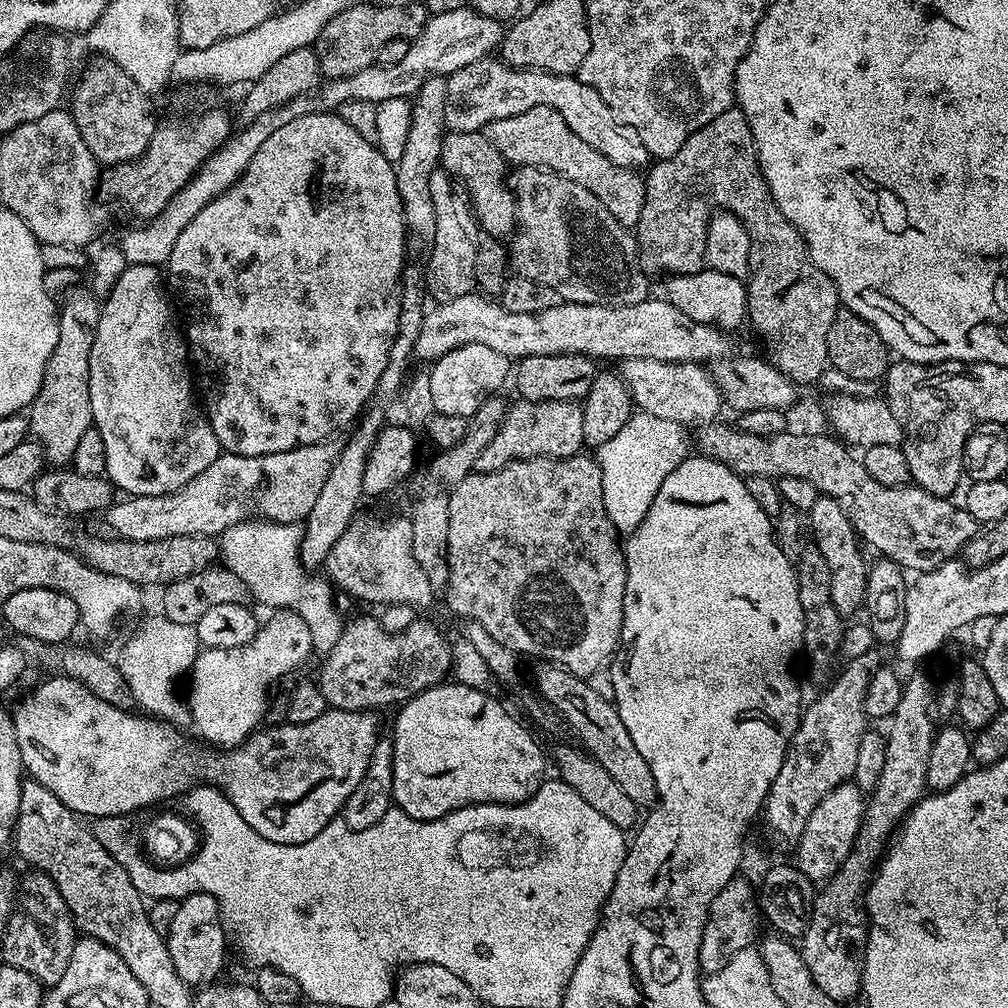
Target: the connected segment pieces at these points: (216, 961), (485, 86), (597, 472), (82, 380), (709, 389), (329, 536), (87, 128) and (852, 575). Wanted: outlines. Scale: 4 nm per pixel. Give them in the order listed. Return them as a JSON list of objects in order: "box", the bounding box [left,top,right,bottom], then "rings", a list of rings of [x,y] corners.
[{"box":[166,892,226,986],"rings":[[[195,892],[179,901],[178,914],[174,914],[174,922],[170,922],[166,939],[174,970],[178,970],[182,982],[189,986],[207,986],[219,977],[216,975],[224,968],[226,929],[220,920],[218,902],[210,898],[210,894]]]},{"box":[446,58,650,170],"rings":[[[485,58],[452,73],[447,77],[447,82],[446,128],[448,132],[479,132],[498,118],[514,118],[514,114],[534,110],[534,106],[550,106],[558,110],[558,114],[562,114],[566,126],[570,126],[570,130],[574,130],[574,134],[578,134],[578,138],[582,138],[586,146],[594,146],[594,150],[598,150],[598,154],[614,162],[614,166],[640,170],[649,163],[650,157],[646,146],[642,146],[642,138],[638,138],[638,130],[634,130],[634,126],[626,126],[622,121],[617,120],[610,106],[602,102],[602,94],[583,84],[576,76],[537,72],[535,68],[509,68],[499,58]]]},{"box":[447,454,626,678],"rings":[[[585,454],[567,456],[555,460],[549,456],[539,456],[533,460],[513,460],[497,472],[478,472],[473,470],[462,482],[451,485],[447,493],[450,510],[450,538],[448,539],[448,604],[464,616],[465,621],[476,620],[486,628],[493,638],[498,638],[502,646],[525,657],[537,656],[540,662],[559,664],[575,676],[592,678],[596,671],[613,659],[620,643],[622,614],[624,613],[624,595],[626,594],[626,566],[621,537],[604,509],[602,498],[602,470],[595,459]]]},{"box":[27,291,101,466],"rings":[[[91,291],[72,292],[59,305],[58,346],[46,362],[42,386],[27,409],[31,439],[40,444],[45,461],[52,466],[71,465],[82,434],[93,427],[90,406],[90,346],[98,334],[101,301]]]},{"box":[618,359,723,426],"rings":[[[626,359],[621,361],[621,364],[618,368],[619,375],[622,376],[624,380],[624,384],[627,385],[628,391],[632,394],[632,401],[637,406],[639,411],[643,411],[646,413],[653,414],[653,416],[658,418],[666,418],[667,421],[676,421],[679,424],[685,426],[691,426],[692,423],[698,422],[697,424],[705,424],[711,423],[717,419],[716,414],[719,412],[720,408],[722,409],[723,405],[723,396],[720,394],[720,391],[717,388],[717,384],[713,382],[713,378],[711,373],[703,366],[693,363],[692,361],[688,361],[686,363],[666,363],[662,362],[660,359]]]},{"box":[300,407,385,571],"rings":[[[369,407],[359,417],[358,423],[351,429],[352,437],[337,451],[336,461],[330,470],[330,478],[326,478],[314,507],[310,510],[302,524],[300,540],[300,563],[307,571],[315,571],[316,567],[323,567],[328,554],[338,540],[348,529],[357,515],[356,508],[363,499],[364,487],[362,474],[366,474],[366,458],[378,438],[380,429],[385,427],[384,412],[380,408]]]},{"box":[70,58,158,166],"rings":[[[100,58],[97,61],[93,68],[81,74],[77,84],[75,81],[70,92],[70,115],[82,134],[82,142],[90,146],[90,154],[94,154],[97,164],[123,166],[139,160],[148,151],[158,120],[152,117],[149,93],[141,90],[130,74],[111,60]]]},{"box":[808,495,869,617],"rings":[[[817,495],[814,506],[808,511],[808,524],[812,527],[812,540],[818,546],[822,558],[826,558],[826,566],[830,566],[830,594],[834,606],[841,616],[851,617],[851,612],[861,611],[866,594],[869,561],[864,561],[860,553],[861,541],[856,534],[855,526],[850,518],[838,506],[838,502],[829,496]]]}]

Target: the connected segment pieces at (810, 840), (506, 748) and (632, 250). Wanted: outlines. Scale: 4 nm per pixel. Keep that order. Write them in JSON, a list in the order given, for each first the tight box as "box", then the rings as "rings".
[{"box":[794,782,865,882],"rings":[[[854,782],[839,784],[834,791],[826,794],[826,798],[822,798],[822,802],[818,802],[818,806],[814,806],[814,814],[810,814],[810,818],[804,827],[804,833],[801,834],[800,839],[795,841],[794,844],[794,848],[796,848],[794,863],[796,867],[802,870],[802,874],[806,874],[806,878],[813,882],[827,882],[842,866],[842,862],[846,862],[846,858],[856,841],[858,830],[864,821],[865,807],[865,793]]]},{"box":[392,682,546,820],"rings":[[[445,682],[427,688],[425,692],[410,697],[399,705],[396,721],[392,724],[392,803],[402,809],[407,816],[415,820],[437,820],[446,814],[450,814],[456,808],[468,808],[471,804],[522,804],[532,797],[540,785],[546,779],[544,773],[544,760],[546,764],[546,752],[540,749],[540,744],[495,700],[495,695],[479,692],[465,684]]]},{"box":[506,166,649,306],"rings":[[[520,166],[513,172],[516,173],[511,173],[510,187],[516,195],[518,227],[510,237],[512,245],[507,245],[506,255],[511,271],[517,277],[531,280],[544,288],[555,288],[557,297],[569,304],[630,306],[649,299],[649,277],[640,266],[635,235],[618,223],[614,214],[610,214],[610,210],[606,210],[606,206],[602,206],[590,190],[578,186],[578,182],[570,182],[570,178],[549,172],[547,168]]]}]

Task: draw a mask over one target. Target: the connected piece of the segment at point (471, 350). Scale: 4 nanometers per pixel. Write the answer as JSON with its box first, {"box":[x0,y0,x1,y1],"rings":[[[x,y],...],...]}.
{"box":[429,346,510,418],"rings":[[[458,346],[431,365],[429,376],[435,411],[442,416],[467,418],[474,414],[474,410],[478,410],[478,406],[482,406],[484,400],[497,395],[507,380],[509,383],[510,360],[498,354],[498,350],[490,350],[490,346]]]}

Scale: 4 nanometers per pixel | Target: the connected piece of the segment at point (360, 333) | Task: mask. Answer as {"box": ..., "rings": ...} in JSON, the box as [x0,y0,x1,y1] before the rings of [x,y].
{"box":[166,111,405,456],"rings":[[[335,111],[311,112],[302,118],[294,118],[294,122],[286,122],[286,126],[274,130],[274,134],[258,146],[258,154],[254,154],[244,177],[230,190],[214,198],[214,202],[207,204],[202,214],[198,214],[198,218],[178,234],[178,242],[174,242],[174,250],[166,265],[167,283],[174,296],[176,291],[184,307],[186,343],[199,387],[200,384],[204,387],[202,400],[206,405],[206,415],[223,451],[239,456],[261,456],[323,444],[339,428],[347,429],[365,411],[369,403],[367,400],[371,401],[376,395],[378,378],[382,378],[382,370],[386,370],[390,346],[394,346],[394,338],[398,334],[405,263],[404,211],[398,194],[396,169],[375,144],[366,142],[366,138],[361,138],[353,128],[346,126],[339,114]]]}

